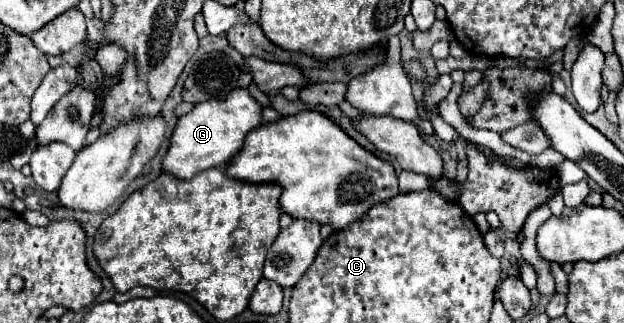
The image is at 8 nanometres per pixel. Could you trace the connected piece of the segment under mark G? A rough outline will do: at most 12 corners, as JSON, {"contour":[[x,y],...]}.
{"contour":[[248,88],[178,118],[162,172],[224,168],[262,124]]}

